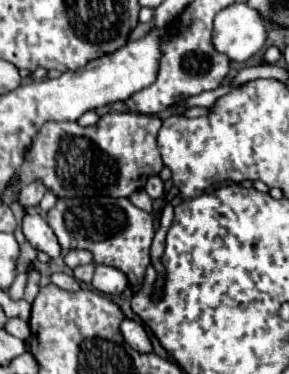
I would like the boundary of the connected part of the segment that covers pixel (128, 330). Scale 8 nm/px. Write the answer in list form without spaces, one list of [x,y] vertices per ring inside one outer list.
[[[126,318],[126,320],[122,322],[120,330],[122,330],[122,334],[124,334],[124,340],[126,340],[134,350],[138,350],[140,354],[150,354],[150,352],[152,352],[152,342],[150,342],[150,338],[148,338],[148,334],[146,334],[146,330],[144,330],[142,324]]]

